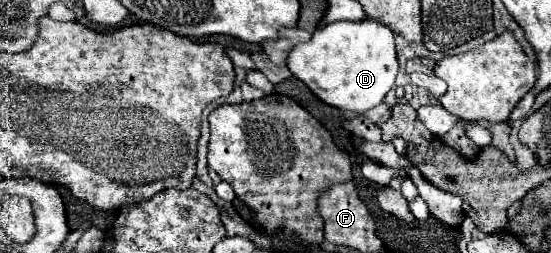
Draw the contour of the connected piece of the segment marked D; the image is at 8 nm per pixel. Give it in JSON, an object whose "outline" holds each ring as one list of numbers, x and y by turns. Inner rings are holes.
{"outline":[[375,19,357,23,335,21,317,29,311,41,295,45,287,57,287,67,293,77,303,81,311,89,311,93,323,103,343,111,365,113,377,107,395,83,395,35,391,29,387,29]]}

